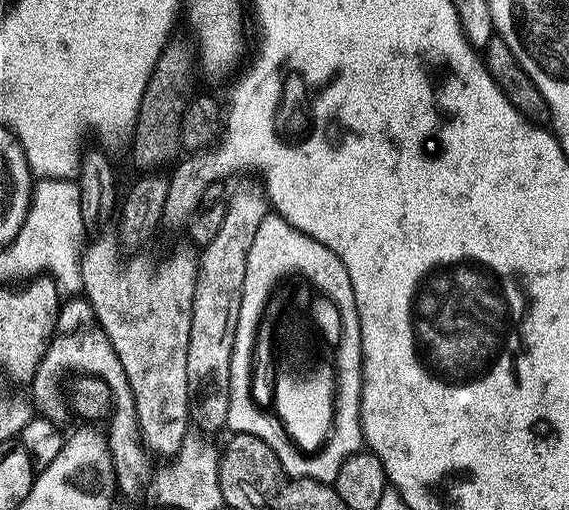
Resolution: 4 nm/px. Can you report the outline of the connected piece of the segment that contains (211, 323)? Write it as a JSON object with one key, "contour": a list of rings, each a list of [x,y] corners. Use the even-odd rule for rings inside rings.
{"contour":[[[260,180],[239,182],[224,206],[223,227],[219,227],[219,235],[203,246],[201,257],[196,258],[191,335],[187,339],[187,379],[193,400],[191,417],[205,429],[221,429],[227,425],[231,355],[247,275],[247,255],[251,251],[251,242],[255,240],[255,231],[259,231],[259,223],[271,213],[269,194]]]}

